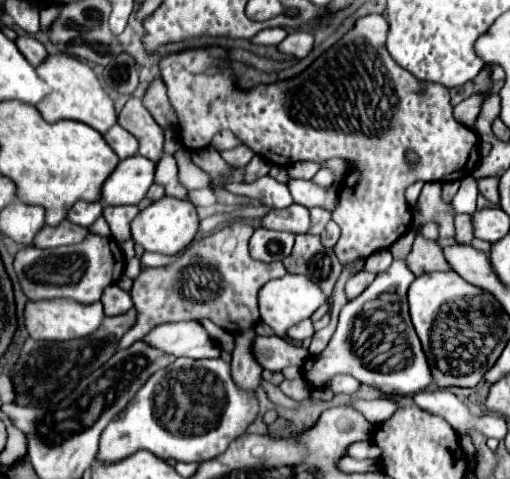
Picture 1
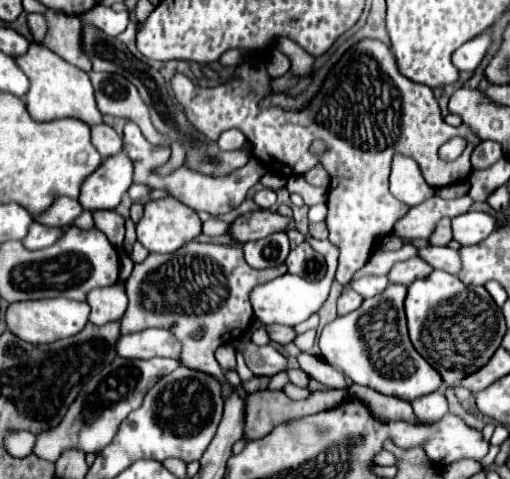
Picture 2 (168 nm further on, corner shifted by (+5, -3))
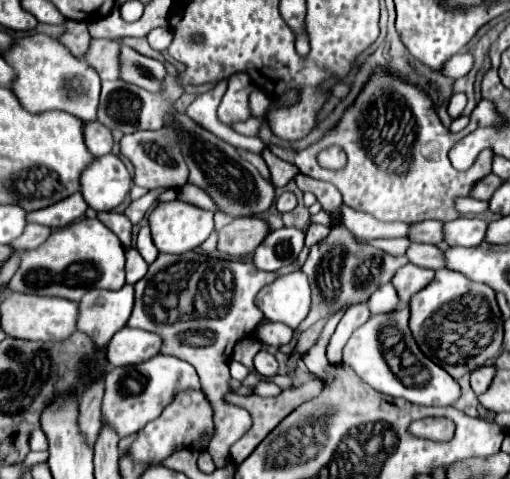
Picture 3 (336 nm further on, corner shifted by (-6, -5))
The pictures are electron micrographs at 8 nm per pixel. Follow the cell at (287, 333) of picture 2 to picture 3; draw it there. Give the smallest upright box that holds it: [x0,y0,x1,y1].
[256,323,294,347]

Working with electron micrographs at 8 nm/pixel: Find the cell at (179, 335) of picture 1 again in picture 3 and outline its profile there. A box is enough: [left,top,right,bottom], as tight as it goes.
[106,327,162,367]

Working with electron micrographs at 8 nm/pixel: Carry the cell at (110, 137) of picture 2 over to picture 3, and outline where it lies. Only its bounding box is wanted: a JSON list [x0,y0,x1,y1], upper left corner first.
[84,121,114,157]

